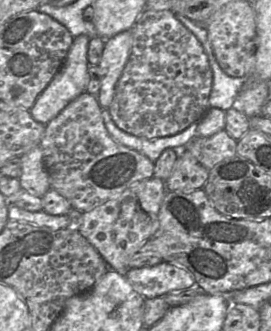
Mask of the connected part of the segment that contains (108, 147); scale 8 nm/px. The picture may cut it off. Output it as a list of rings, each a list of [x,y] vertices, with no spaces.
[[[87,92],[72,100],[45,125],[40,146],[49,175],[50,187],[65,197],[72,208],[86,212],[112,199],[139,181],[154,177],[154,162],[136,150],[117,142],[107,131],[102,108],[95,95]]]

